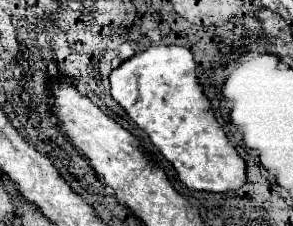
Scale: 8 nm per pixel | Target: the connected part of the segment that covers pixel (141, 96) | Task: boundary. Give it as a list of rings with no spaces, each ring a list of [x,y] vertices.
[[[151,46],[125,60],[111,72],[111,96],[149,134],[153,146],[173,164],[187,188],[219,194],[239,190],[245,184],[245,160],[217,124],[187,48]]]

